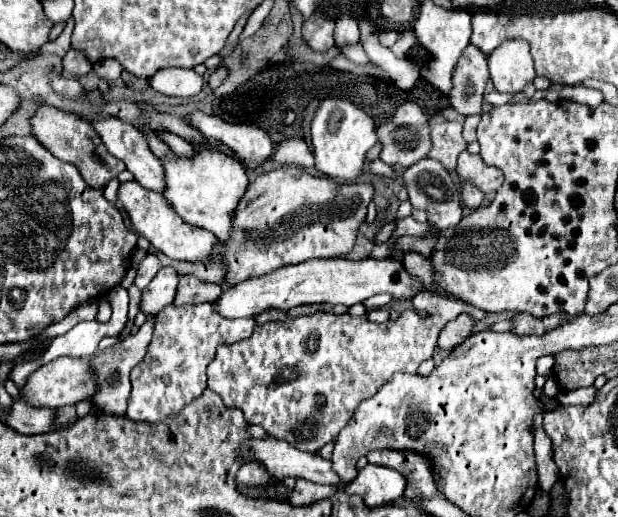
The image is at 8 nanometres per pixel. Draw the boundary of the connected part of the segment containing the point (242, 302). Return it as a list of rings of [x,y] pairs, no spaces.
[[[319,258],[307,260],[293,266],[283,266],[275,272],[243,280],[231,288],[223,288],[219,300],[213,302],[215,312],[225,318],[249,318],[257,316],[265,310],[289,310],[299,304],[345,304],[353,306],[357,302],[365,302],[373,294],[389,292],[393,298],[413,298],[423,292],[419,280],[407,274],[403,264],[395,260],[361,260],[351,262],[345,258]]]

